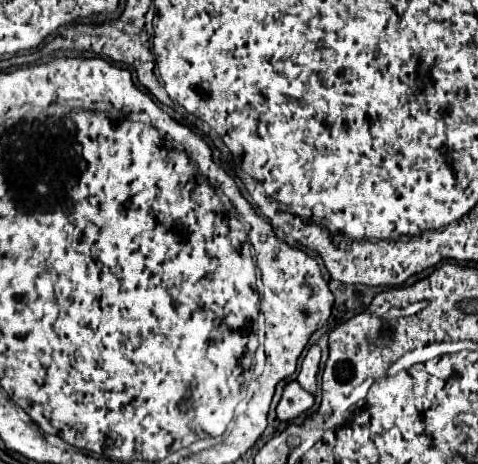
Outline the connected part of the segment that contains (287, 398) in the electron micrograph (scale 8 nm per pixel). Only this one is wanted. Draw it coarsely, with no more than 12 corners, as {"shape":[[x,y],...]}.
{"shape":[[298,382],[284,388],[276,414],[282,422],[298,418],[312,404]]}

